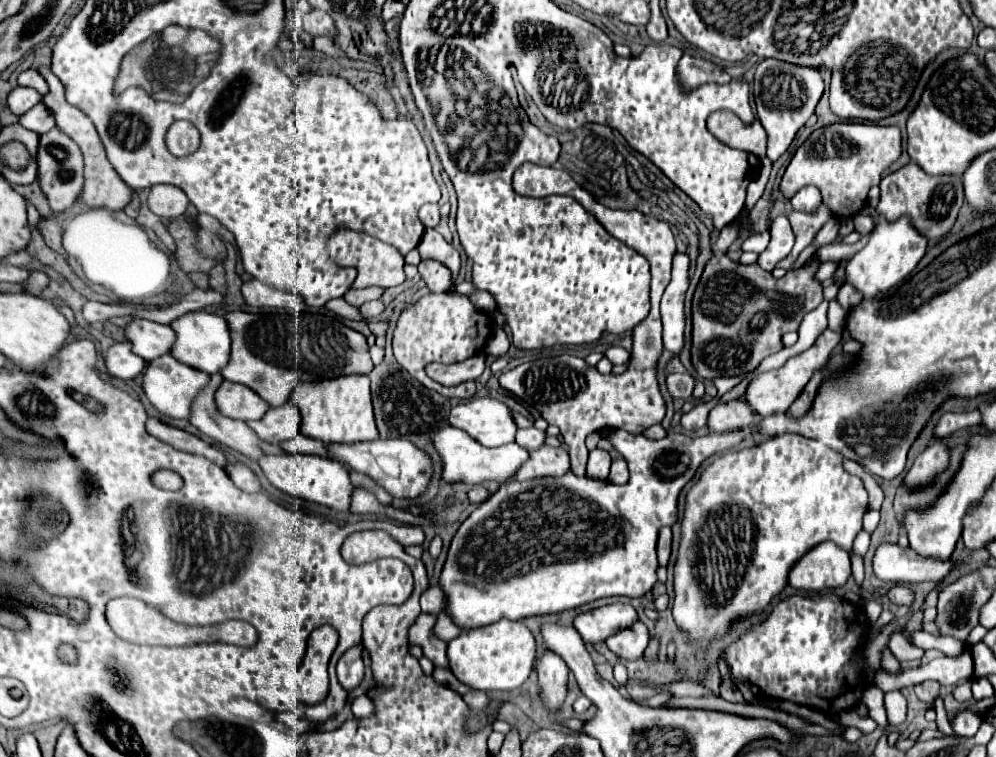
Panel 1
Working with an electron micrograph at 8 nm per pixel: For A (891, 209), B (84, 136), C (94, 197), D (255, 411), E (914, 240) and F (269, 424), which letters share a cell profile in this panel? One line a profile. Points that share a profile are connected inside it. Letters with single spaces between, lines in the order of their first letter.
A
B C
D
E
F

